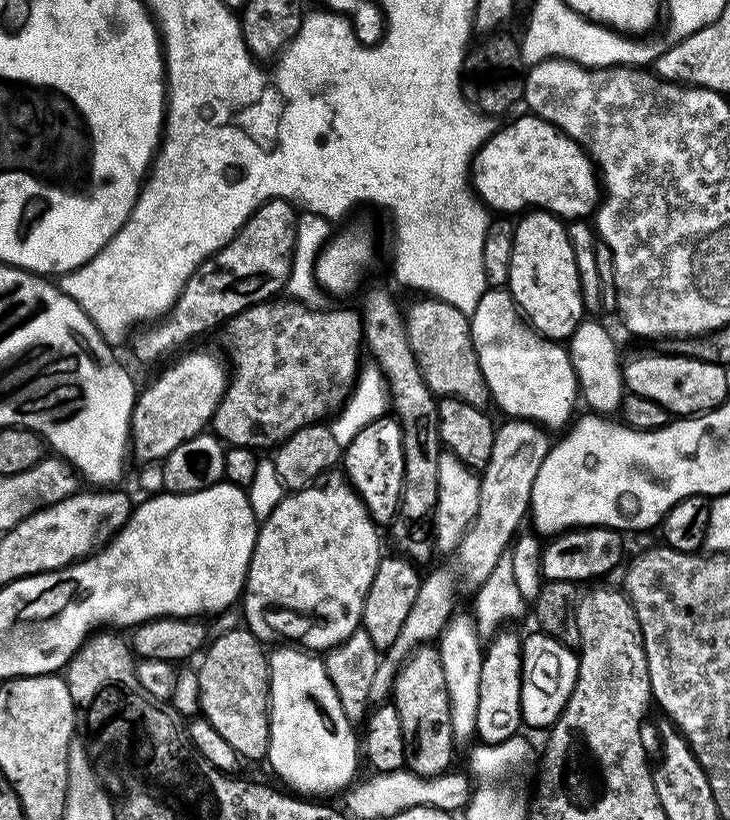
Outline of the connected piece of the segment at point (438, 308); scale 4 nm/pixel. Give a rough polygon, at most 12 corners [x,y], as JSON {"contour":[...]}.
{"contour":[[444,300],[406,308],[426,386],[481,410],[490,397],[469,317]]}

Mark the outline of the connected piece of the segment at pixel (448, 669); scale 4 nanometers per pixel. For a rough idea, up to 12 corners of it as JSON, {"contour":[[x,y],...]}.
{"contour":[[469,613],[438,637],[453,743],[475,735],[483,643]]}

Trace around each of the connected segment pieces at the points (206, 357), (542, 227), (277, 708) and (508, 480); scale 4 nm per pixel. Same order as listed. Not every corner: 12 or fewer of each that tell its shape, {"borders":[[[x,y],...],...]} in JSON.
{"borders":[[[188,352],[132,411],[140,462],[211,425],[229,373]],[[525,211],[506,288],[540,336],[586,316],[568,224]],[[268,657],[268,755],[324,798],[357,779],[358,732],[323,659]],[[537,423],[496,428],[476,517],[454,551],[472,586],[490,578],[532,506],[552,445]]]}

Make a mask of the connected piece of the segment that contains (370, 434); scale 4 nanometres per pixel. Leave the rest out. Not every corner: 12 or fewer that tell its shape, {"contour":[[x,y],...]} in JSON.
{"contour":[[395,415],[342,448],[347,483],[377,526],[391,525],[404,489]]}

